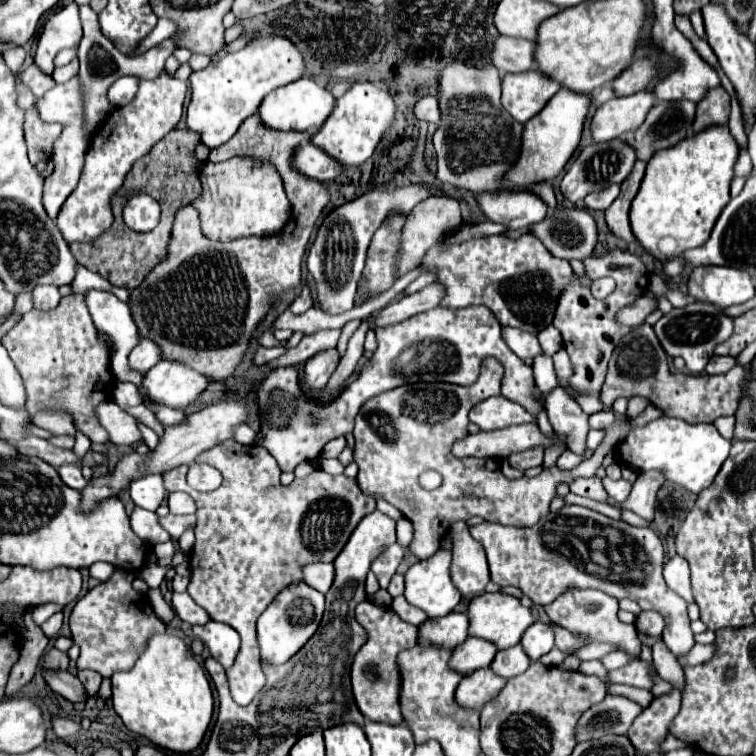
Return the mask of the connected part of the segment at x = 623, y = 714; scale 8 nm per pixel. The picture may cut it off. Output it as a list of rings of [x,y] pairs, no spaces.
[[[606,695],[598,705],[592,705],[582,713],[574,729],[576,743],[598,741],[610,733],[626,735],[634,719],[642,713],[642,707],[620,695]]]

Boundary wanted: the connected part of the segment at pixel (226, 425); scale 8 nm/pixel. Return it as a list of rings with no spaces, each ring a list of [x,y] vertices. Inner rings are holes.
[[[228,399],[228,401],[220,401],[220,403],[212,403],[204,409],[198,409],[194,413],[190,413],[186,417],[186,423],[176,425],[176,427],[168,427],[164,431],[164,437],[160,439],[156,451],[148,453],[148,455],[138,455],[138,453],[130,453],[126,457],[122,457],[116,465],[116,471],[106,475],[106,477],[98,477],[92,479],[86,489],[82,489],[82,509],[84,511],[92,511],[96,507],[98,501],[110,497],[110,495],[118,495],[124,487],[130,485],[130,481],[134,477],[140,477],[142,473],[164,473],[168,469],[174,469],[182,463],[192,465],[196,455],[222,443],[228,439],[234,439],[234,429],[242,423],[246,423],[250,417],[250,409],[246,405],[244,399]]]

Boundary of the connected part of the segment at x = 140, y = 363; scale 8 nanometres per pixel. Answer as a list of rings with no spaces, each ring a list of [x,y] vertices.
[[[140,339],[140,343],[132,349],[128,361],[130,361],[132,369],[146,373],[160,359],[162,359],[162,353],[160,353],[158,345],[154,345],[154,341],[150,341],[150,339]]]

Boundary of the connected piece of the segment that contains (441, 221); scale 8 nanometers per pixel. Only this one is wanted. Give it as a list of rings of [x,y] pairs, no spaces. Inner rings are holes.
[[[430,197],[428,201],[422,201],[418,203],[410,213],[408,213],[408,221],[406,221],[406,227],[404,227],[404,237],[402,237],[402,271],[400,275],[416,269],[418,261],[424,257],[424,253],[440,239],[440,235],[444,235],[446,231],[454,231],[460,227],[462,223],[462,217],[460,217],[460,207],[458,207],[458,201],[454,197]]]

